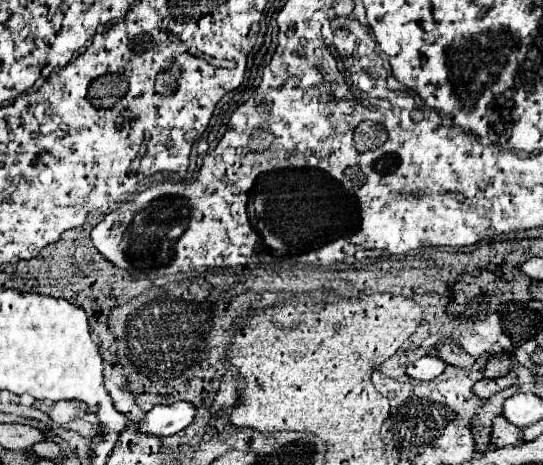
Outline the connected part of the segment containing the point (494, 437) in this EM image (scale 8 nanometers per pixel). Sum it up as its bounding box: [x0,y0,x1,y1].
[491,415,523,447]

